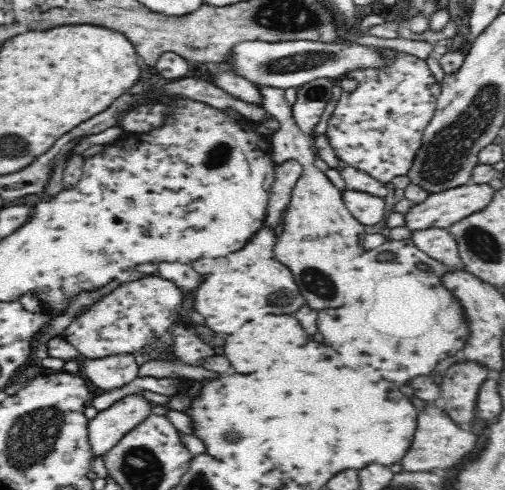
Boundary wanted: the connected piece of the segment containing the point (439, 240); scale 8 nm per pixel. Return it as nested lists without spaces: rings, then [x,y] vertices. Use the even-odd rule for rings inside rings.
[[[429,228],[429,230],[415,230],[412,234],[415,245],[431,258],[445,262],[455,270],[463,268],[458,258],[458,246],[455,237],[449,229]]]

